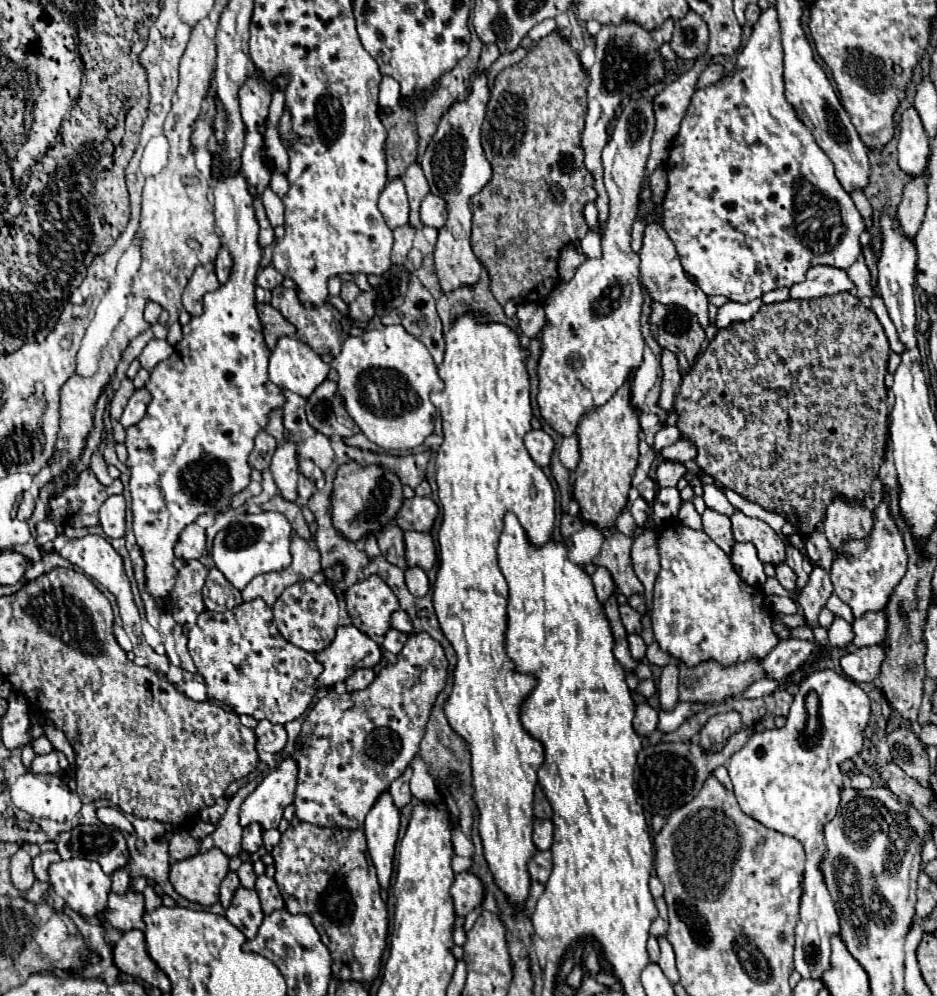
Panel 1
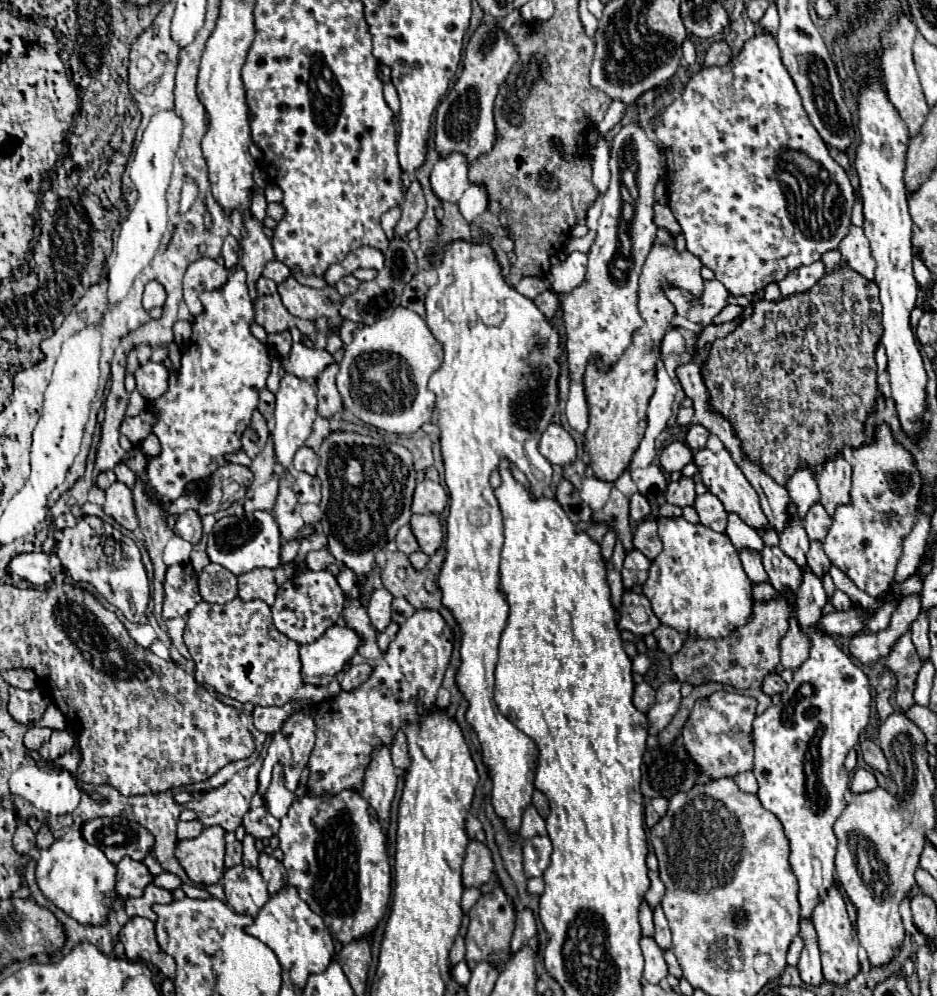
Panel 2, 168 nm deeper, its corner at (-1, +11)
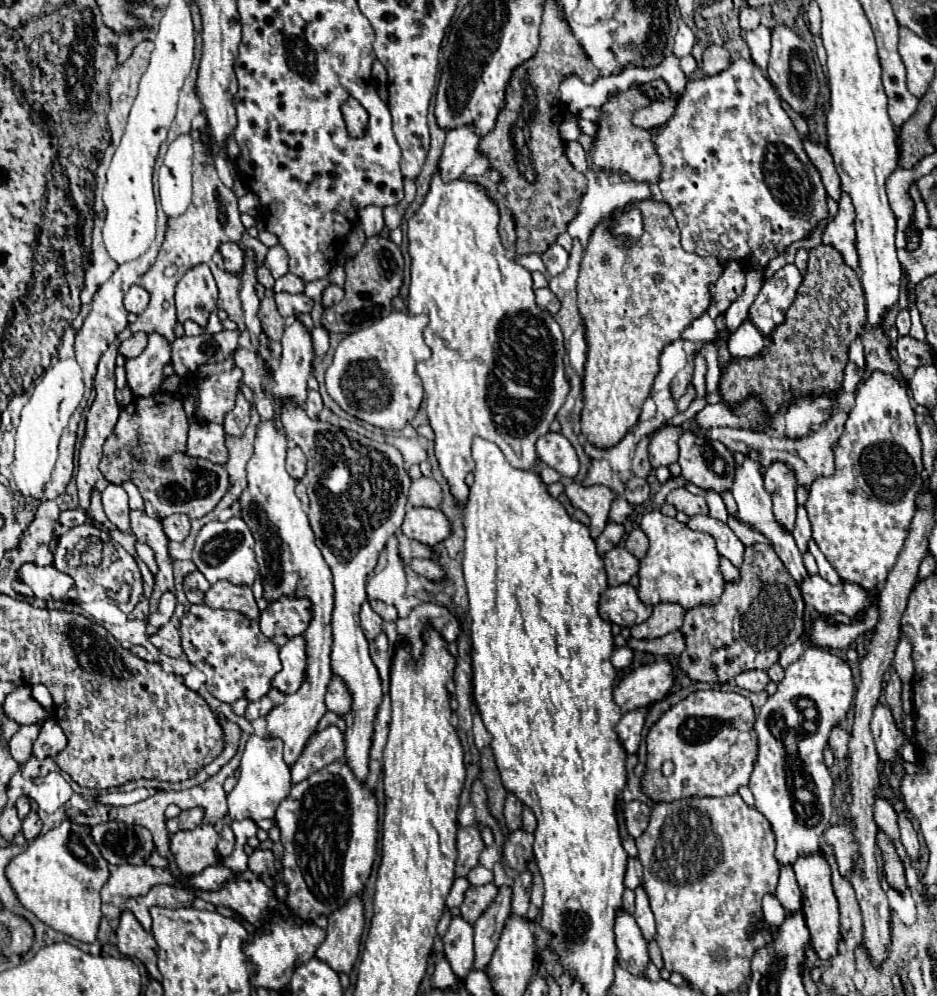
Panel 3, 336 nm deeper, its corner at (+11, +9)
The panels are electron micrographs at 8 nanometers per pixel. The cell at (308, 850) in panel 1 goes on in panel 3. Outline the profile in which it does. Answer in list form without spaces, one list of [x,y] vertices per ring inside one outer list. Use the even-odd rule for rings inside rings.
[[[334,762],[318,772],[314,772],[310,778],[306,778],[304,782],[298,782],[292,786],[290,794],[280,802],[278,810],[276,810],[276,820],[278,820],[278,826],[280,826],[280,834],[282,834],[282,844],[284,844],[284,856],[282,856],[282,878],[284,882],[288,884],[288,900],[286,904],[290,906],[290,910],[294,912],[294,916],[300,916],[300,920],[304,922],[310,922],[310,918],[318,918],[318,916],[328,916],[330,912],[338,910],[344,902],[348,902],[354,894],[360,894],[364,890],[364,884],[370,876],[370,870],[372,870],[372,864],[374,864],[374,858],[376,858],[376,838],[378,838],[378,804],[376,804],[376,798],[374,794],[370,792],[370,788],[364,784],[364,782],[358,782],[358,778],[354,778],[354,772],[350,770],[350,766],[346,764],[340,764],[340,762]]]

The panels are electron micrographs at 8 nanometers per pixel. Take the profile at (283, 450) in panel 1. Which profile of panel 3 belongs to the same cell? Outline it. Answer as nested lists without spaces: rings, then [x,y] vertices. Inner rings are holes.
[[[300,320],[284,330],[282,360],[272,372],[270,394],[274,398],[292,398],[298,404],[306,402],[306,382],[312,374],[312,336]]]

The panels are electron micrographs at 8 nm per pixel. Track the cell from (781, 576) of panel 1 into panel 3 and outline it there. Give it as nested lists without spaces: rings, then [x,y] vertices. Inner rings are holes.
[[[774,462],[764,476],[764,486],[774,502],[774,516],[786,528],[794,528],[796,518],[796,476],[792,468],[784,462]]]

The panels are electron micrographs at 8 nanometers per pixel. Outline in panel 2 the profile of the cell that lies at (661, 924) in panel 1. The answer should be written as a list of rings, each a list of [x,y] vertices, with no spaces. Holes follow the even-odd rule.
[[[650,872],[650,882],[652,882],[652,884],[650,884],[650,890],[646,892],[646,902],[648,902],[648,906],[654,910],[656,906],[662,904],[662,898],[664,898],[664,894],[666,894],[666,888],[664,888],[664,884],[662,884],[658,872]]]

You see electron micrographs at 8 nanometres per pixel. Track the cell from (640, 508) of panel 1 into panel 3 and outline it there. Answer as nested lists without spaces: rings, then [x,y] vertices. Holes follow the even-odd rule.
[[[618,496],[618,498],[612,502],[608,520],[610,520],[610,522],[616,522],[616,524],[624,524],[624,522],[630,518],[630,514],[632,514],[630,502],[626,502],[626,498]]]

